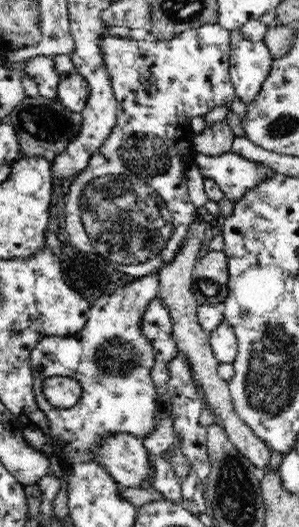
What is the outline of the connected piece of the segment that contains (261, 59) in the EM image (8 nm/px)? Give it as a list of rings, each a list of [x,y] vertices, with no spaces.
[[[239,29],[230,31],[230,44],[229,77],[235,94],[248,106],[258,98],[274,58],[263,40],[252,42]]]

